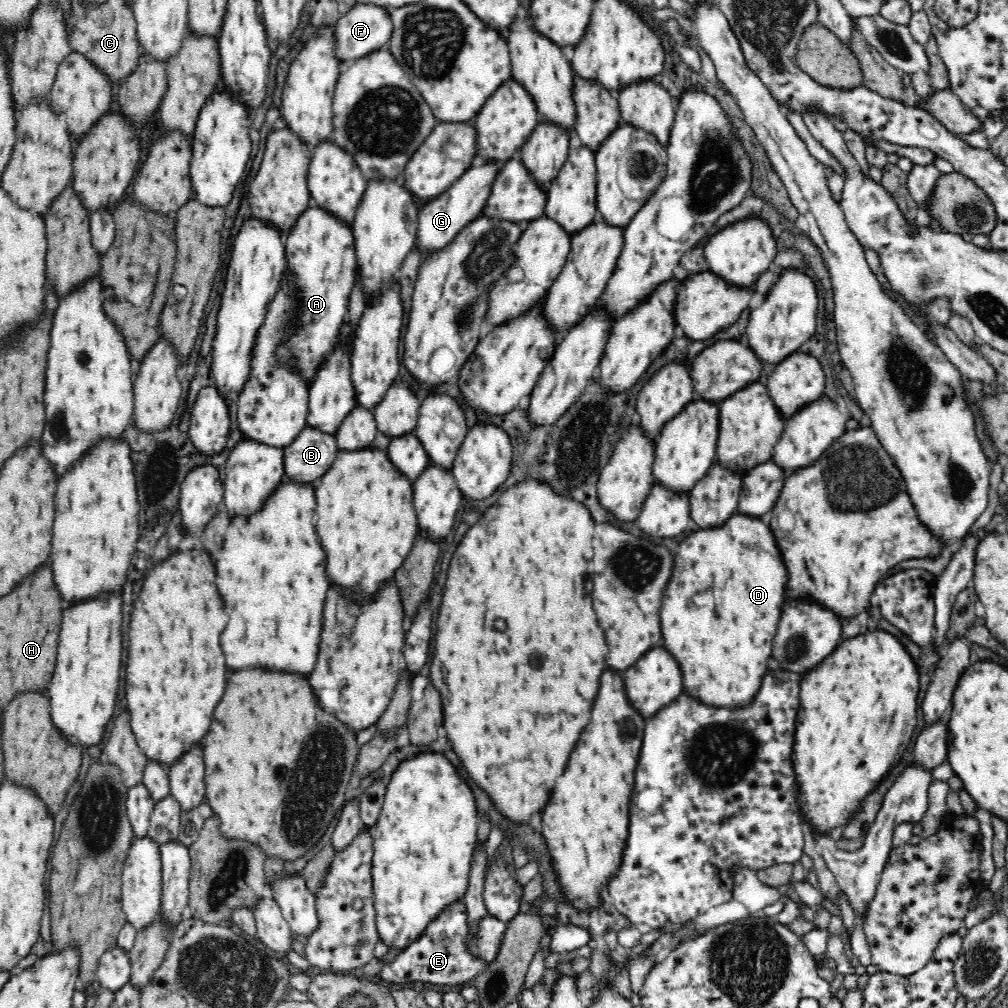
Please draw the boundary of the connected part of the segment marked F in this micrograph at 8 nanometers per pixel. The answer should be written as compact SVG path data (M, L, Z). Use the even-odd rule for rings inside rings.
M355 4L348 14L338 19L333 32L332 56L341 68L354 61L370 57L372 53L386 49L392 33L392 21L386 10L370 5Z

